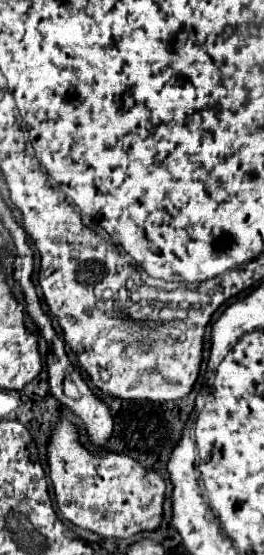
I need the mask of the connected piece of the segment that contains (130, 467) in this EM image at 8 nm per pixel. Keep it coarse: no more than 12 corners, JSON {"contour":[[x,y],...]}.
{"contour":[[70,422],[48,444],[66,520],[104,538],[162,522],[164,480],[88,452]]}

